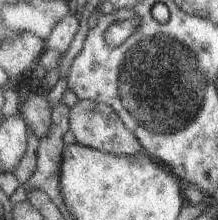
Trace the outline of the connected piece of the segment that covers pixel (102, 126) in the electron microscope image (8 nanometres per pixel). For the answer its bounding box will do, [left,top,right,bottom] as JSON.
[69,100,142,156]

